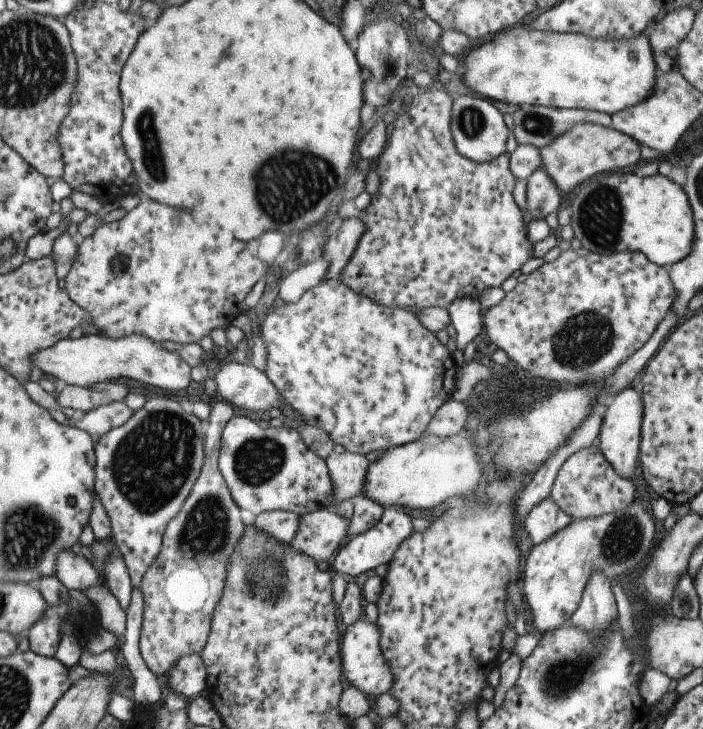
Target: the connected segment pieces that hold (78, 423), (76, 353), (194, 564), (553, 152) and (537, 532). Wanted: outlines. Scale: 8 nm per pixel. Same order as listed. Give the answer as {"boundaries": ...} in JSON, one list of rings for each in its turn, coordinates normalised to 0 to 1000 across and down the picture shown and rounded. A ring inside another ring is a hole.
{"boundaries":[[[[158,551],[149,557],[139,557],[132,562],[114,568],[105,573],[95,573],[84,562],[67,562],[75,576],[92,584],[104,584],[110,590],[118,590],[124,598],[127,595],[144,601],[149,593],[175,582],[188,562],[178,557],[178,551]]],[[[201,458],[178,464],[124,460],[110,465],[84,466],[71,477],[44,488],[44,502],[71,513],[94,528],[122,531],[152,521],[189,520],[225,532],[260,535],[270,525],[270,502],[249,481],[238,481],[228,469],[218,469]]],[[[307,547],[300,553],[299,567],[293,575],[296,586],[290,591],[290,630],[283,650],[266,679],[232,728],[226,760],[220,763],[201,793],[198,807],[203,822],[203,842],[196,878],[196,890],[205,897],[209,912],[219,920],[242,911],[260,894],[280,894],[289,889],[297,872],[300,845],[320,801],[323,768],[331,752],[340,746],[340,738],[350,728],[340,708],[340,697],[329,683],[307,635],[313,617],[314,588],[323,578],[340,564],[331,554]]],[[[818,170],[807,181],[792,187],[775,203],[767,204],[767,217],[775,239],[801,266],[826,254],[844,240],[875,236],[881,230],[903,228],[912,219],[909,198],[898,187],[878,181],[871,173],[859,174],[848,170]]],[[[778,678],[775,683],[770,683],[767,691],[761,691],[744,715],[744,724],[755,741],[755,746],[764,748],[775,743],[781,735],[787,735],[789,730],[809,722],[812,712],[804,702],[798,702],[792,697],[792,691],[787,689],[784,678]]]]}

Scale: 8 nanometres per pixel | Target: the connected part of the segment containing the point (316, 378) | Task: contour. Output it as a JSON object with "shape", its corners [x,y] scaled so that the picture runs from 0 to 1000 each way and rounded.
{"shape":[[[458,381],[448,395],[434,398],[434,403],[428,403],[428,409],[411,417],[403,414],[400,420],[387,420],[374,442],[368,462],[377,472],[377,505],[374,513],[380,516],[383,524],[391,529],[394,538],[403,543],[404,549],[422,567],[427,568],[434,580],[458,587],[465,594],[468,604],[477,609],[488,612],[491,619],[508,623],[522,623],[523,620],[543,621],[552,615],[566,613],[576,608],[587,606],[597,602],[607,582],[613,579],[613,573],[624,557],[639,546],[642,510],[647,506],[647,501],[642,487],[639,486],[633,472],[627,472],[617,457],[607,453],[596,439],[590,436],[589,427],[572,422],[550,422],[541,417],[533,417],[528,412],[522,412],[519,406],[511,406],[505,401],[499,401],[485,383],[478,385],[462,384]]]}

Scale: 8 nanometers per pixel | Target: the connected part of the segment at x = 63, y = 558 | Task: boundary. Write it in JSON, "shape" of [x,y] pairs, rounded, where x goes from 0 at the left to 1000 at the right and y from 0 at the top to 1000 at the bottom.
{"shape":[[[102,754],[84,757],[84,763],[78,763],[78,791],[95,808],[114,811],[141,804],[141,785]]]}

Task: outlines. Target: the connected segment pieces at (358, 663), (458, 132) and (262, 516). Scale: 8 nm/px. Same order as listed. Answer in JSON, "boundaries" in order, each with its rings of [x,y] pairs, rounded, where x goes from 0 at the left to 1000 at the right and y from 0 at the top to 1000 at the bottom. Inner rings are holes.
{"boundaries":[[[[511,848],[502,856],[486,863],[482,875],[482,922],[489,940],[508,944],[511,949],[522,952],[522,957],[531,957],[550,951],[556,944],[556,923],[550,908],[545,905],[545,897],[539,894],[539,861],[533,855],[519,853]]],[[[676,128],[646,132],[639,176],[653,214],[673,219],[673,222],[693,222],[718,210],[723,177],[716,163],[717,159],[691,134],[681,134]]],[[[398,700],[373,702],[363,708],[358,723],[363,726],[363,730],[383,733],[397,746],[408,746],[422,733],[425,706]]]]}

